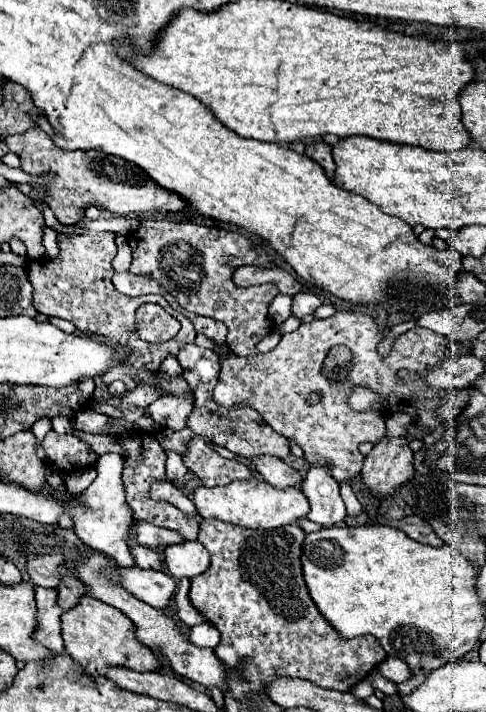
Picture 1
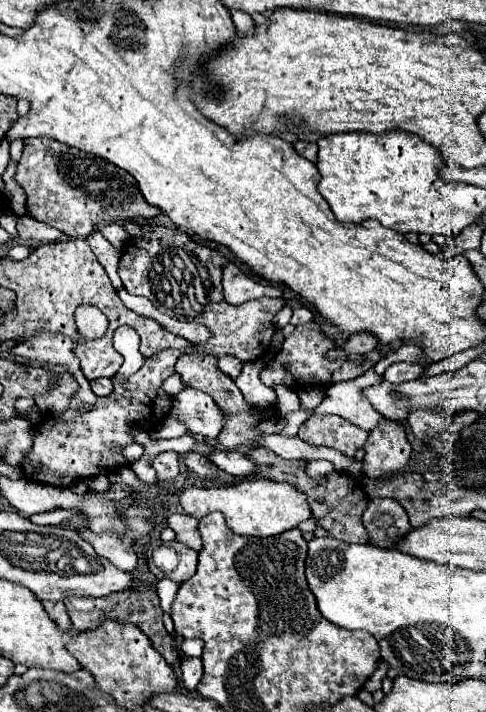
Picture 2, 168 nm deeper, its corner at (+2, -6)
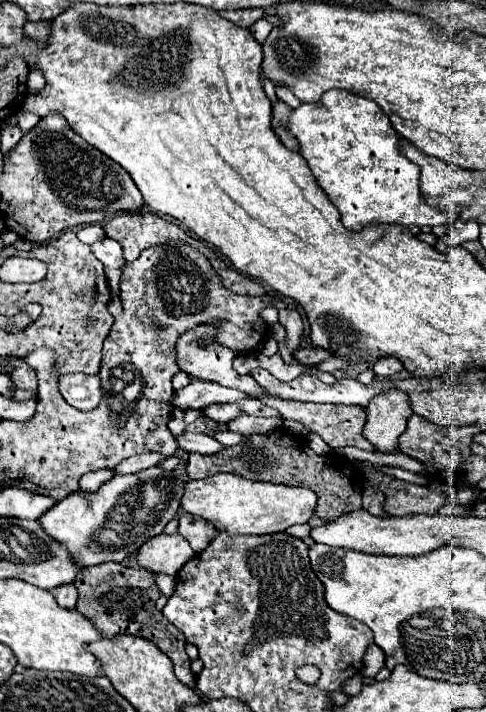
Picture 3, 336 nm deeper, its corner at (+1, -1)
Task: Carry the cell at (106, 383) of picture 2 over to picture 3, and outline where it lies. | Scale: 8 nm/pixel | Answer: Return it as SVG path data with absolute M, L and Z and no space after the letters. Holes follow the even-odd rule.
M64 374L58 378L58 390L62 398L78 410L92 410L102 398L102 386L98 376Z

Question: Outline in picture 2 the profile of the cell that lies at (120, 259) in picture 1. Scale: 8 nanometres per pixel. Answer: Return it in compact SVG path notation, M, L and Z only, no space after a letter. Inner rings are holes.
M99 231L91 233L87 237L87 243L93 249L93 253L97 255L97 259L103 263L113 287L115 289L123 289L123 283L121 283L121 279L117 275L117 265L119 265L119 259L121 259L121 251L117 247L113 247Z

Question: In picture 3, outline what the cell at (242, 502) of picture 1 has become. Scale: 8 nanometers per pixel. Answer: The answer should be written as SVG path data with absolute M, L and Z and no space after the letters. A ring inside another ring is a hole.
M214 474L204 480L190 480L184 488L182 508L192 516L200 516L218 530L236 534L276 534L288 526L306 524L314 516L316 494L302 486L282 486L270 482L252 482L234 474Z

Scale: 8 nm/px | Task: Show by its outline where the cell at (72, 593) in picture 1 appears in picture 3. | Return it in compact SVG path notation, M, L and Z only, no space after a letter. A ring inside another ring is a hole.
M104 562L104 580L96 582L96 586L92 586L90 578L94 576L78 576L78 578L88 578L86 582L78 582L78 612L82 612L86 618L92 618L94 626L100 630L100 634L104 638L114 638L118 634L132 634L132 636L142 636L146 640L150 640L152 644L156 644L172 662L174 662L174 674L178 676L180 682L184 682L186 686L194 688L196 686L196 676L190 670L190 658L184 652L186 646L186 638L184 634L174 628L164 616L162 612L156 610L156 600L160 598L160 588L156 584L154 572L148 572L144 568L126 568L122 564L114 564L114 562Z

